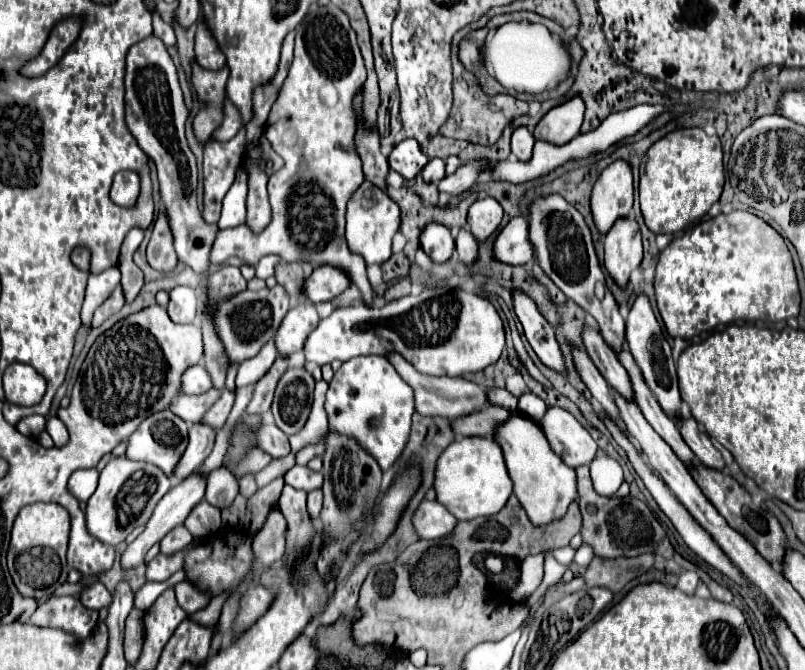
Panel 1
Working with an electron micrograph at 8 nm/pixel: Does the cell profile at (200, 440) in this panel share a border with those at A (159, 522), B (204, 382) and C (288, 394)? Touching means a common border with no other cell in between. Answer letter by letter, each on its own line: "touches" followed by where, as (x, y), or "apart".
A: touches (184, 478)
B: apart
C: apart

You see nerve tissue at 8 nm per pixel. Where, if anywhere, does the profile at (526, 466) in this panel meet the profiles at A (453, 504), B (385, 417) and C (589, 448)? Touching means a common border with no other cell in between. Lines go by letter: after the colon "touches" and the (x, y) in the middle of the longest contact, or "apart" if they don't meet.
A: touches (504, 462)
B: apart
C: touches (552, 449)

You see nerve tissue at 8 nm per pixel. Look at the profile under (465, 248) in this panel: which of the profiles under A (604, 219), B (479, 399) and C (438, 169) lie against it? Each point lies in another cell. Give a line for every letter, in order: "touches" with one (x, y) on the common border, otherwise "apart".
A: apart
B: apart
C: apart

